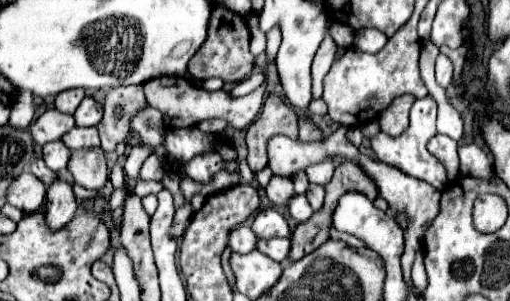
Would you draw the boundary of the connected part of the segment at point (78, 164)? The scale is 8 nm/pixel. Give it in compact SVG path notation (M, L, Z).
M100 147L74 151L68 171L72 173L74 181L86 189L102 189L108 181L108 165Z

